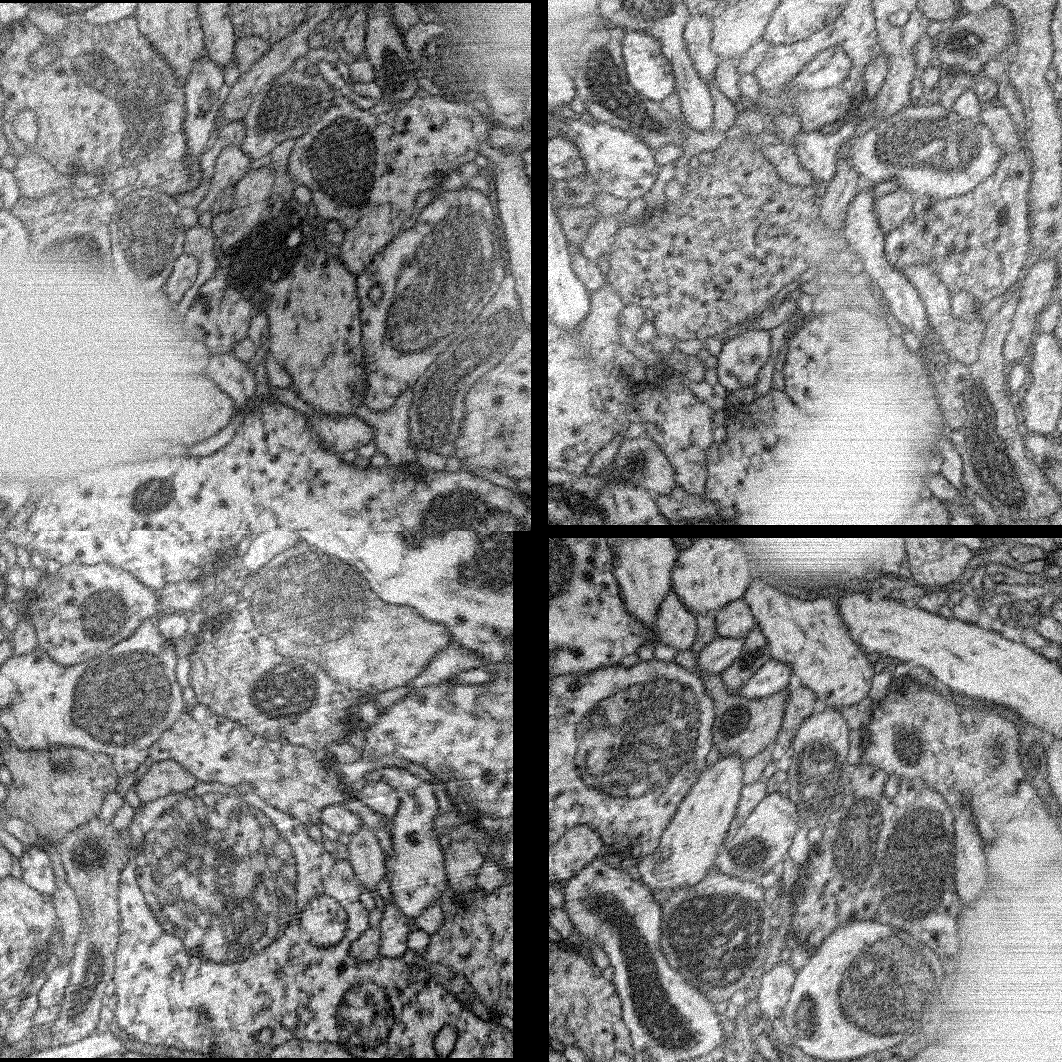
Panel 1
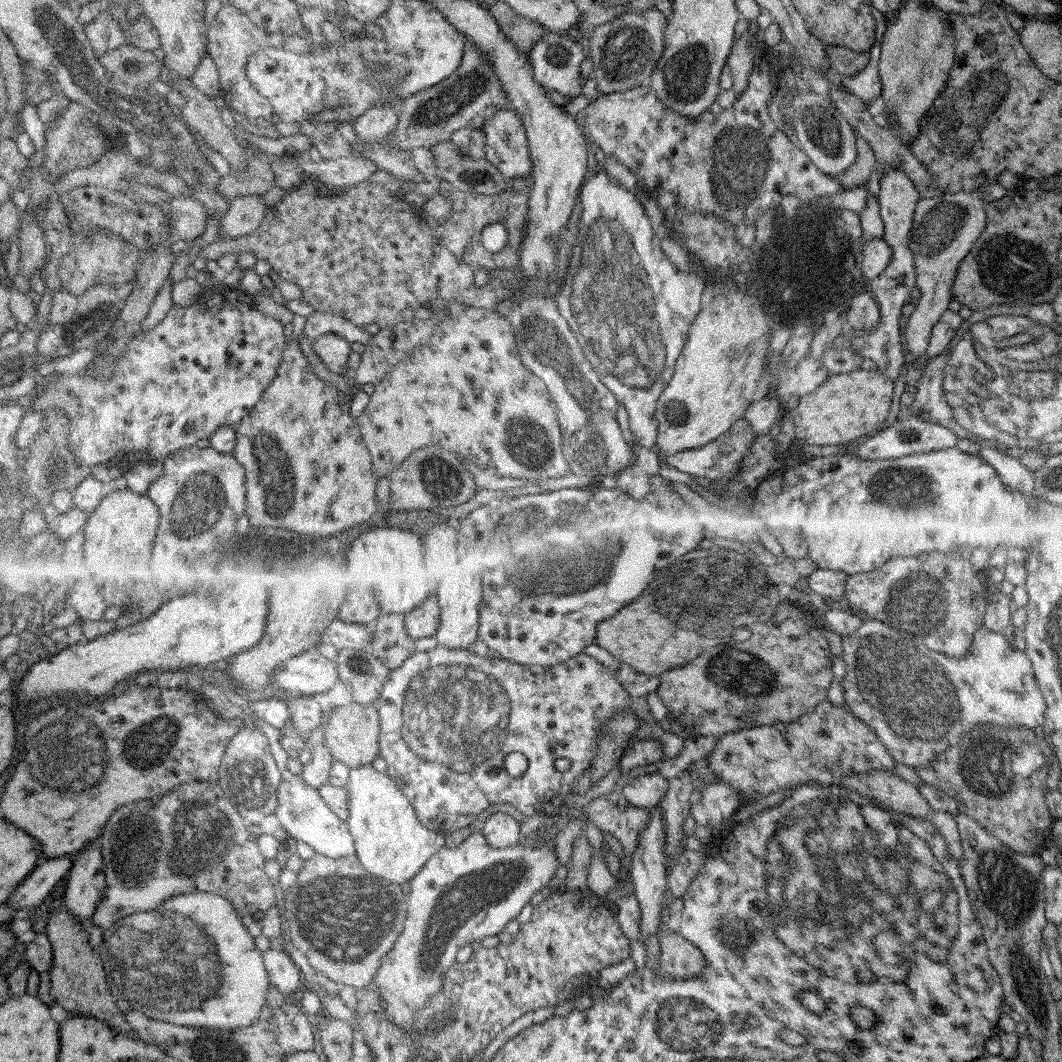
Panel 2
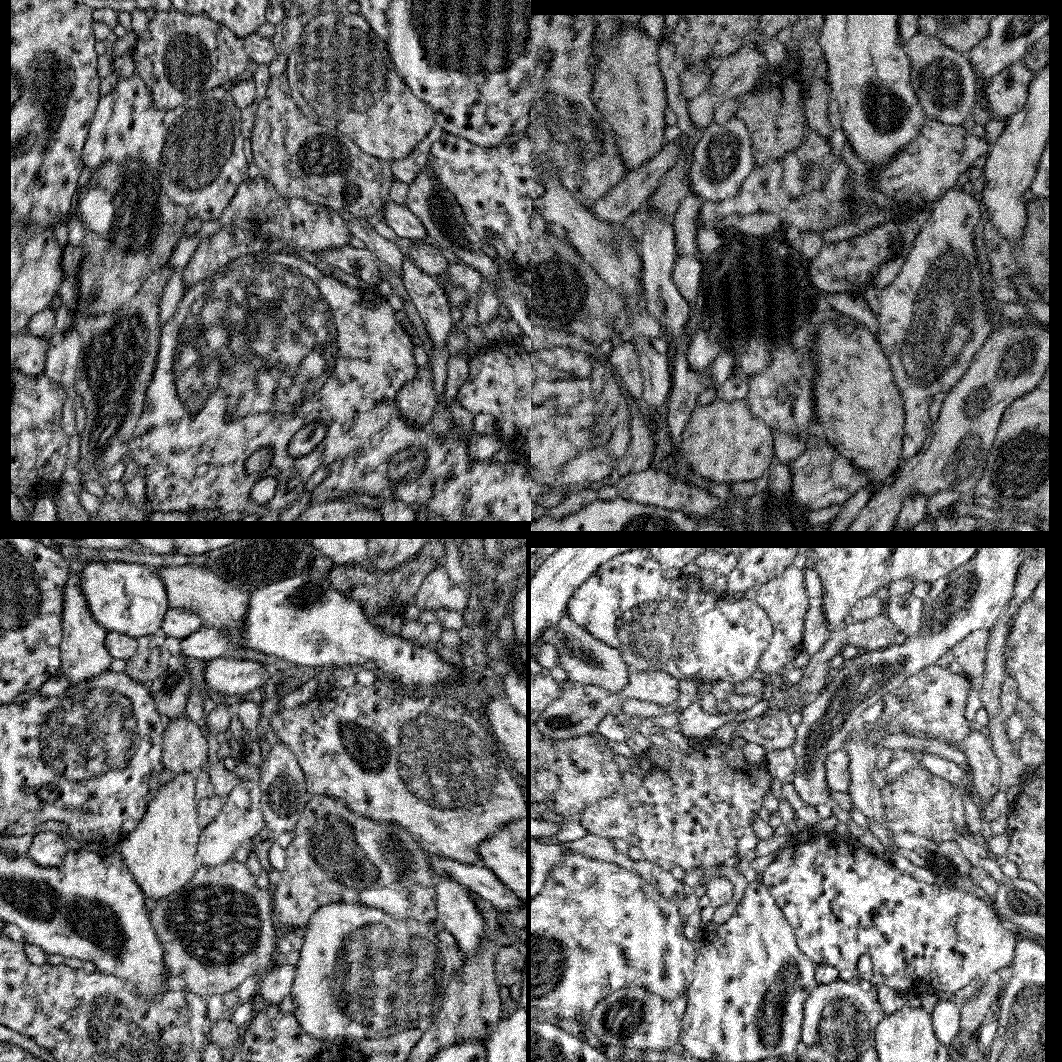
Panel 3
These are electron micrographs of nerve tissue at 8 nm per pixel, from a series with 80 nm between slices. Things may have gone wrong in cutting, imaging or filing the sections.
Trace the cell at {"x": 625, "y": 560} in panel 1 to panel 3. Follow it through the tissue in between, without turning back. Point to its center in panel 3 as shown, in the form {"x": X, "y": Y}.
{"x": 82, "y": 655}

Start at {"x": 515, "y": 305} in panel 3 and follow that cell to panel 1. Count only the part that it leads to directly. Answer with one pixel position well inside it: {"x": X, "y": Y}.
{"x": 665, "y": 1019}

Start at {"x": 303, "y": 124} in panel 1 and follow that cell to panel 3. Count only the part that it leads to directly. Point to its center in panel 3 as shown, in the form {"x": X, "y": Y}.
{"x": 724, "y": 156}

